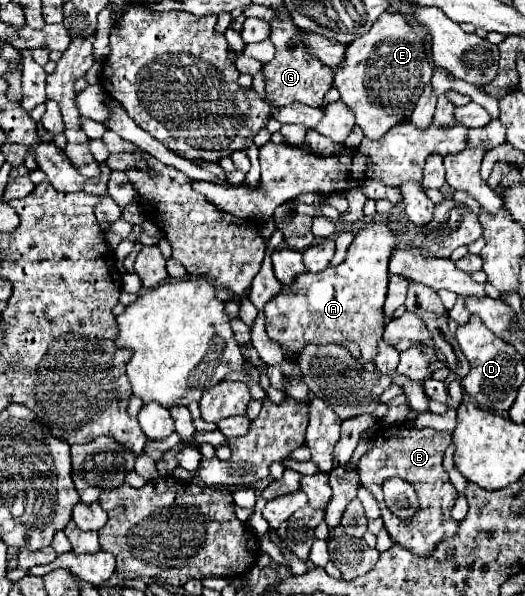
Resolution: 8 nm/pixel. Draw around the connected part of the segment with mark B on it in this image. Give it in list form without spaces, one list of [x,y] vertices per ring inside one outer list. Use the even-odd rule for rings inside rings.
[[[389,426],[377,434],[377,438],[373,440],[373,448],[359,460],[361,486],[365,486],[377,498],[379,508],[381,508],[381,518],[385,520],[385,528],[387,528],[389,536],[393,538],[395,544],[399,544],[423,558],[431,556],[435,546],[439,546],[439,542],[453,538],[457,534],[457,522],[451,518],[451,508],[459,494],[451,486],[451,480],[441,464],[449,442],[451,442],[449,432],[437,432],[433,428]],[[393,476],[399,476],[399,478],[411,482],[419,496],[421,510],[411,520],[411,524],[391,524],[395,520],[395,516],[387,510],[387,506],[383,502],[381,486],[387,478],[393,478]],[[433,526],[439,526],[439,532],[433,532]]]

